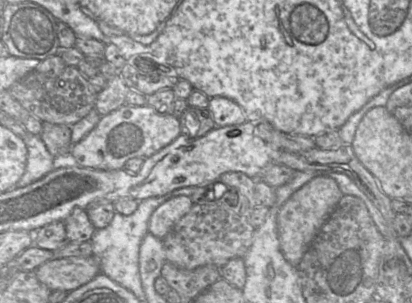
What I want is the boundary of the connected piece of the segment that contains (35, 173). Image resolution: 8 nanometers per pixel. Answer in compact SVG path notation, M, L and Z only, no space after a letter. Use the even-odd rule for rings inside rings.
M27 134L26 137L20 137L24 140L28 156L26 169L23 176L16 184L16 188L25 187L45 175L59 168L57 159L47 150L40 135Z

